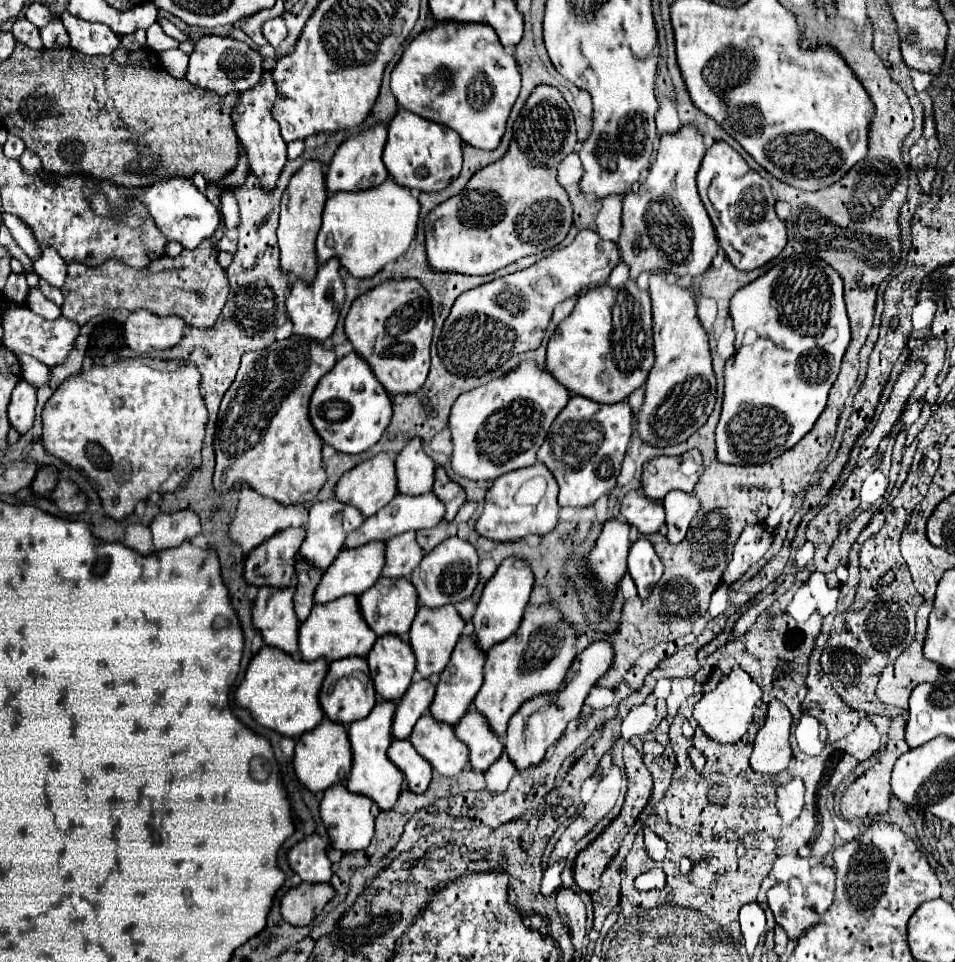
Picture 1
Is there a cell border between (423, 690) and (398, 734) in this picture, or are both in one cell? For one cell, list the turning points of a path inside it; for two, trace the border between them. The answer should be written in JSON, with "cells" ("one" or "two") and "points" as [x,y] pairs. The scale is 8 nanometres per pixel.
{"cells":"one","points":[[414,716]]}

